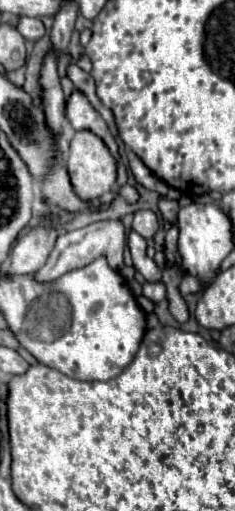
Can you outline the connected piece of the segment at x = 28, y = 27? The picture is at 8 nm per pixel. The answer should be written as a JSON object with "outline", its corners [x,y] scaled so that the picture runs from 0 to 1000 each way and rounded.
{"outline":[[[89,31],[89,35],[81,35],[72,59],[98,67],[98,74],[140,78],[140,82],[166,78],[166,74],[191,67],[183,43],[174,43],[166,35],[123,35],[123,31]]]}

